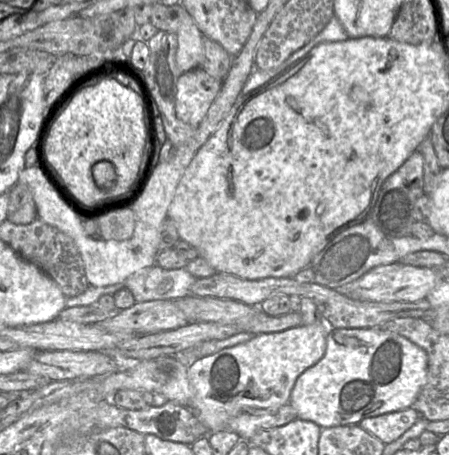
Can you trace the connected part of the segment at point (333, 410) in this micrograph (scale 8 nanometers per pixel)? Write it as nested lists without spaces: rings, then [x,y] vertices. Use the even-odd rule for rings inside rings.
[[[377,327],[371,328],[336,328],[331,330],[326,337],[326,350],[324,356],[313,366],[306,369],[296,380],[295,385],[291,391],[289,404],[295,409],[297,418],[308,420],[316,423],[321,428],[353,425],[358,424],[361,419],[366,417],[373,417],[385,413],[399,411],[412,407],[421,388],[425,385],[427,380],[427,365],[428,358],[424,349],[411,342],[404,336],[389,330],[379,329]]]

